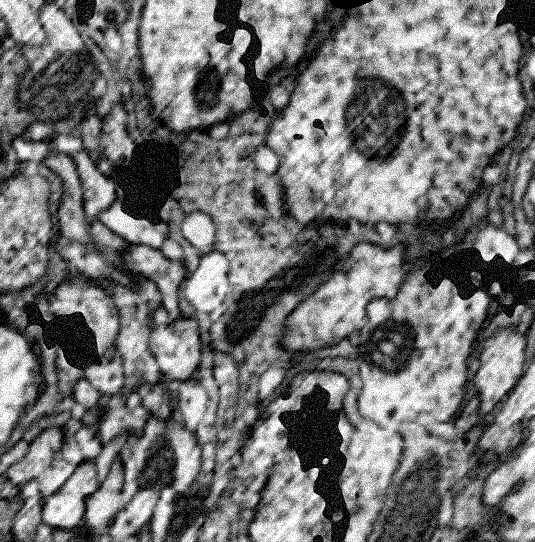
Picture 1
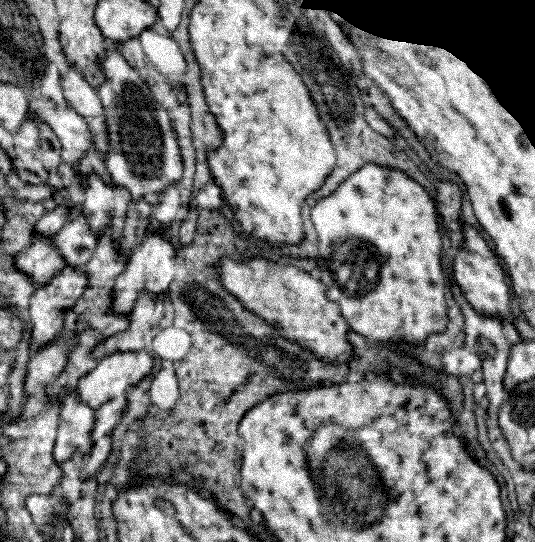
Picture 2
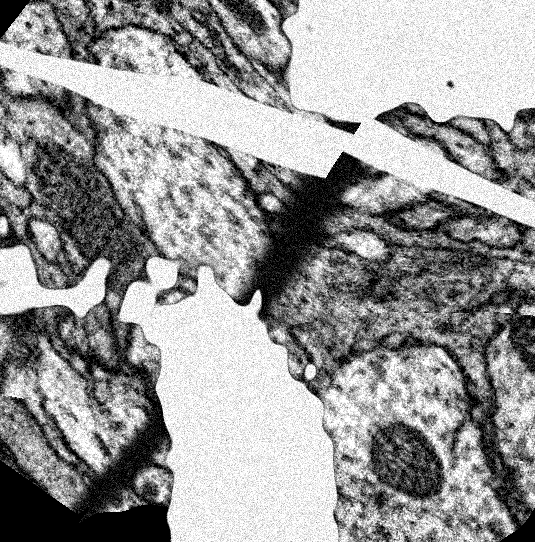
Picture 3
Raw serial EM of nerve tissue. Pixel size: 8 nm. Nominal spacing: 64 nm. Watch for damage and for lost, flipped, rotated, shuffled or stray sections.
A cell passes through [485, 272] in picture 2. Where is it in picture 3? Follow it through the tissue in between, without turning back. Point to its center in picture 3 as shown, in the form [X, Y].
[121, 395]

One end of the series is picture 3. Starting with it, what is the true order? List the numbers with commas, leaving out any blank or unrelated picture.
3, 1, 2

